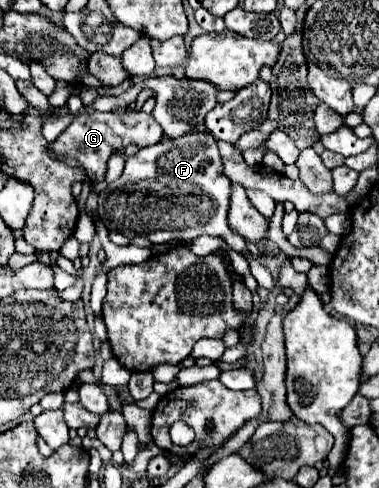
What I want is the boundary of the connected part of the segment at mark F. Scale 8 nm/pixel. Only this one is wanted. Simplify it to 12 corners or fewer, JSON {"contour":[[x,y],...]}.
{"contour":[[210,134],[126,158],[98,214],[154,244],[210,234],[232,250],[230,180]]}

